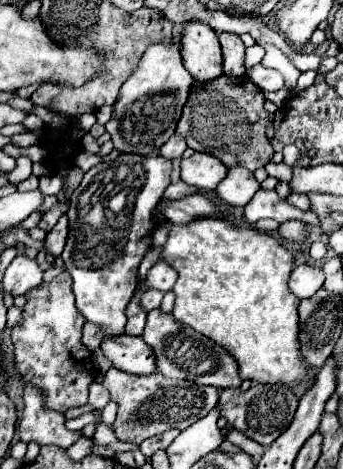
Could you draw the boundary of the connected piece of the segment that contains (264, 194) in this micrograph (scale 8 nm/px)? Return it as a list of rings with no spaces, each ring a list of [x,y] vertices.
[[[259,190],[253,196],[253,202],[245,208],[245,218],[249,222],[257,222],[261,218],[273,218],[279,224],[287,222],[289,218],[303,218],[305,224],[319,224],[319,216],[315,212],[301,212],[299,208],[291,206],[287,200],[279,198],[275,190]]]

